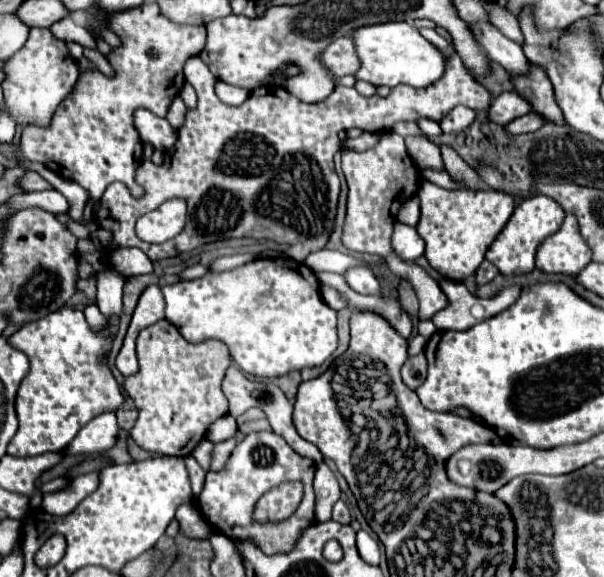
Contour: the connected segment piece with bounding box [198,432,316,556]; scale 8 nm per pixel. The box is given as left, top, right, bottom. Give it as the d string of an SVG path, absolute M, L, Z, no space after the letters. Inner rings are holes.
M250 432L232 452L226 466L220 472L208 472L204 490L198 496L198 508L208 524L228 538L254 538L254 542L264 550L264 554L272 556L280 550L290 550L304 528L314 522L314 480L316 464L308 458L296 454L282 436L274 432ZM300 480L304 486L302 502L298 504L296 512L286 520L274 522L258 522L254 518L256 502L272 488L280 486L282 482Z

